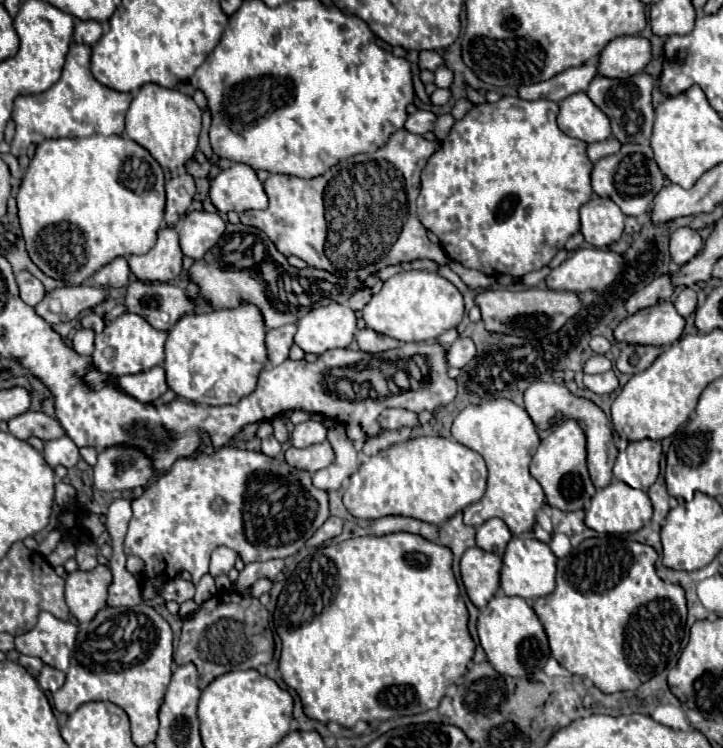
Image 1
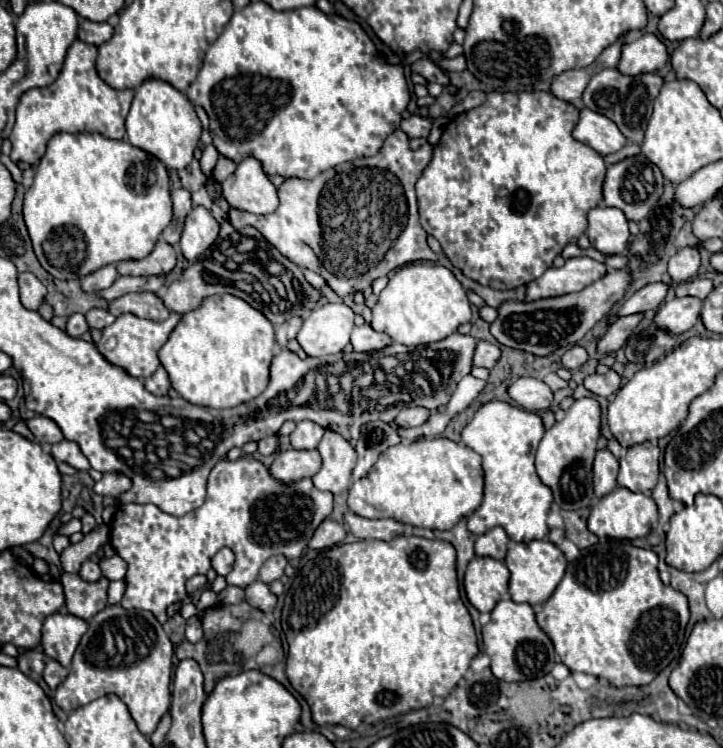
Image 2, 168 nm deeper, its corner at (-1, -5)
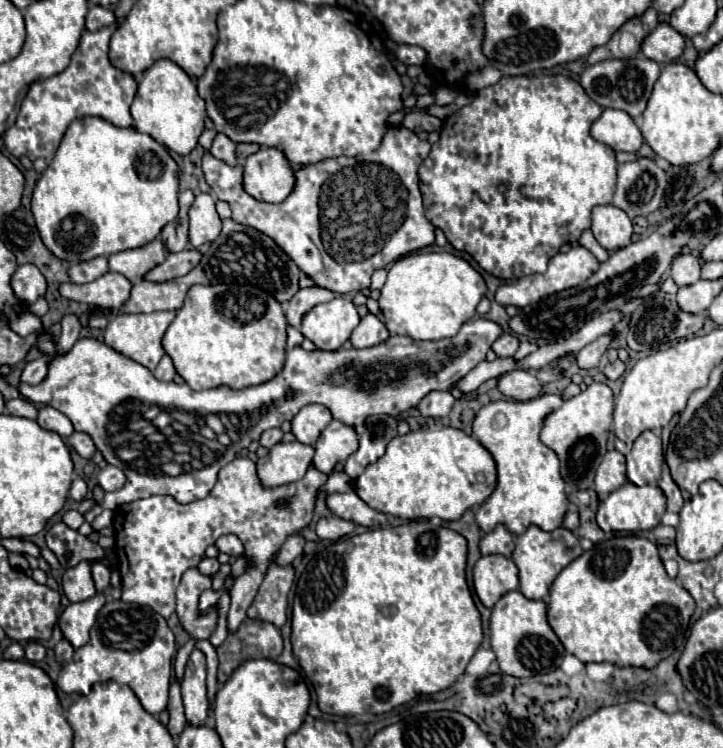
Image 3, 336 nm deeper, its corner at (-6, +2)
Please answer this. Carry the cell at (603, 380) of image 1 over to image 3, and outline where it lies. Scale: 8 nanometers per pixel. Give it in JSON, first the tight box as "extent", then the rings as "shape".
{"extent":[603,359,625,381],"shape":[[[617,359],[617,361],[613,361],[613,363],[607,363],[607,367],[605,367],[603,371],[605,371],[605,375],[607,375],[611,381],[615,381],[615,379],[619,379],[619,377],[623,375],[625,363],[623,363],[621,359]]]}

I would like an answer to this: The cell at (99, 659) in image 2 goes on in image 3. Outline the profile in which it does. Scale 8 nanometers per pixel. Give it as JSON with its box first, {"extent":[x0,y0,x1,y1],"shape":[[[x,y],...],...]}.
{"extent":[57,601,175,715],"shape":[[[109,601],[97,613],[97,623],[91,629],[89,643],[75,649],[73,659],[63,665],[57,687],[69,695],[83,695],[91,691],[93,683],[113,679],[129,685],[145,711],[159,715],[167,707],[173,657],[175,637],[159,613],[137,603]]]}

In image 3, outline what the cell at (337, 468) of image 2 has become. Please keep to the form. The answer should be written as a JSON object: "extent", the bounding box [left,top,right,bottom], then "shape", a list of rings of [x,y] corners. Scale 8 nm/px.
{"extent":[313,421,359,473],"shape":[[[331,421],[315,443],[313,465],[323,473],[331,473],[335,463],[345,461],[351,453],[357,451],[357,447],[359,447],[359,437],[355,429],[339,421]]]}

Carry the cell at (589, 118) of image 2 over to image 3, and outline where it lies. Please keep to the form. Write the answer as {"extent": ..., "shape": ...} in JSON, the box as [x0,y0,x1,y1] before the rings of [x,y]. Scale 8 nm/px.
{"extent":[591,109,643,153],"shape":[[[605,109],[593,123],[591,135],[615,151],[637,153],[643,145],[643,135],[633,117],[617,109]]]}

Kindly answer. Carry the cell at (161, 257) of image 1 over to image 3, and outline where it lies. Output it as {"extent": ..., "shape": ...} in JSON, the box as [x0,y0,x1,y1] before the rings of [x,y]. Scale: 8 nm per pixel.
{"extent":[109,239,167,283],"shape":[[[153,239],[151,243],[147,243],[143,247],[109,255],[109,271],[121,273],[131,283],[135,283],[135,281],[141,281],[147,271],[161,265],[165,261],[165,255],[167,255],[167,251],[165,251],[161,239]]]}

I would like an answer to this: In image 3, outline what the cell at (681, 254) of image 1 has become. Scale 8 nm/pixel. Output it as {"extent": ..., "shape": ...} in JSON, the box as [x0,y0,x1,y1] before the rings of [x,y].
{"extent":[671,253,699,287],"shape":[[[681,253],[679,257],[675,257],[673,267],[671,267],[671,277],[677,283],[677,287],[685,287],[685,285],[693,285],[699,281],[699,259],[693,255],[685,255]]]}

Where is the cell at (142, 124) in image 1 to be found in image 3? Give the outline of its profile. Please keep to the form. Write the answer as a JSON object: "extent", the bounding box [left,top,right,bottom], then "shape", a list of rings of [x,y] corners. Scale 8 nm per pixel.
{"extent":[131,59,205,155],"shape":[[[159,59],[143,73],[139,89],[135,93],[135,101],[131,105],[131,115],[137,131],[151,135],[155,141],[163,143],[167,149],[179,155],[187,155],[197,145],[197,139],[203,133],[205,101],[199,97],[191,77],[177,63]]]}

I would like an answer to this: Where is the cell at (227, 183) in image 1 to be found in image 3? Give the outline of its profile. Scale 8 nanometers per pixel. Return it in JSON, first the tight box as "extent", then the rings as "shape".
{"extent":[243,147,295,203],"shape":[[[261,147],[245,159],[243,185],[259,201],[281,203],[295,187],[295,171],[283,151]]]}

